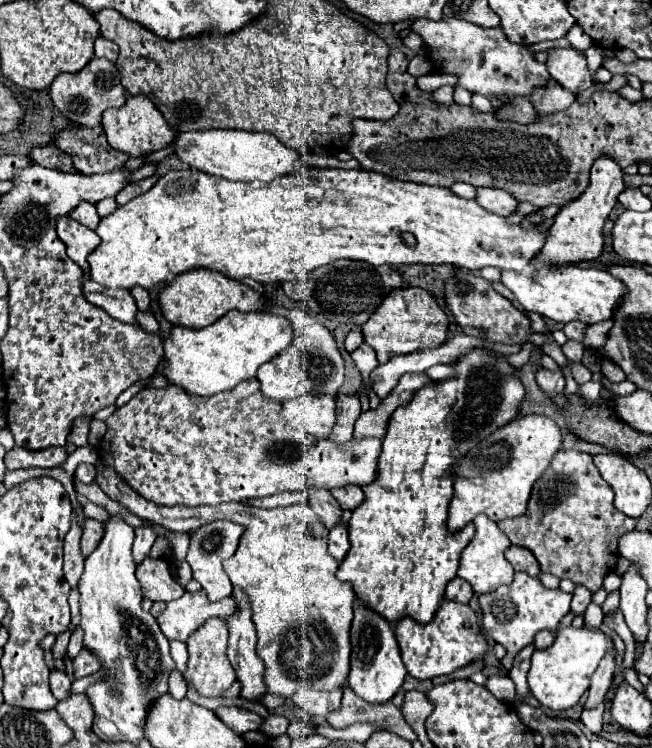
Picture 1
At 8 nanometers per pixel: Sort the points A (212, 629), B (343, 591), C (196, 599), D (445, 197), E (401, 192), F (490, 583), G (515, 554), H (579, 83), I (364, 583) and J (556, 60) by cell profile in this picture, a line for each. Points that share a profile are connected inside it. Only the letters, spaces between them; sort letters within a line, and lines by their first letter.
A
B
C
D E
F
G
H J
I

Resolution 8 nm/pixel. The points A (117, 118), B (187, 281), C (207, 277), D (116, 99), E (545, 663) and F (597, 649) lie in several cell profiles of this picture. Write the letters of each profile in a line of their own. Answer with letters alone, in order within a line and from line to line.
A
B C
D
E F

